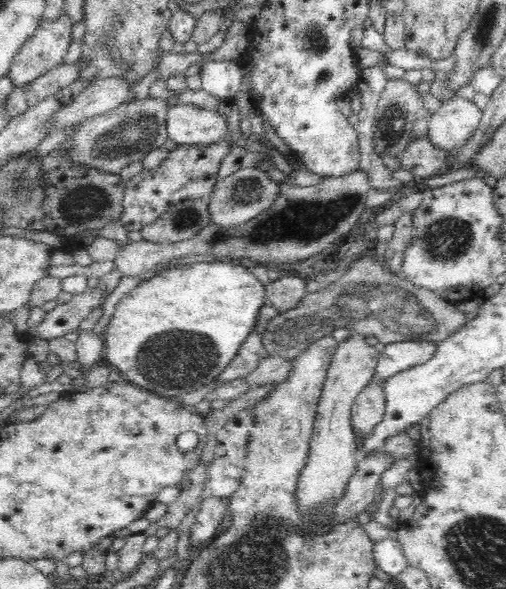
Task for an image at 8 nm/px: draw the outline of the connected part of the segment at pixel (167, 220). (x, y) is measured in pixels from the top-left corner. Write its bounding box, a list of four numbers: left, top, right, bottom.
[141,197,211,242]

